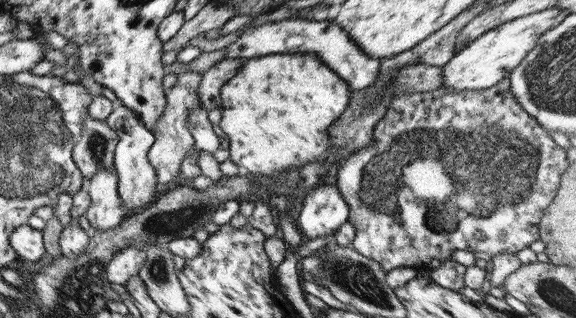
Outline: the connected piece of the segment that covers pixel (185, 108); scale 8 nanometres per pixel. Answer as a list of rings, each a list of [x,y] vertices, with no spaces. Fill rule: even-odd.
[[[194,71],[182,72],[175,77],[167,91],[165,91],[165,110],[153,126],[154,142],[147,150],[148,164],[155,170],[157,183],[170,183],[171,179],[178,174],[179,164],[184,156],[193,150],[194,139],[185,127],[185,122],[187,122],[187,116],[191,112],[201,108],[197,93],[200,81],[201,76],[199,73]]]

